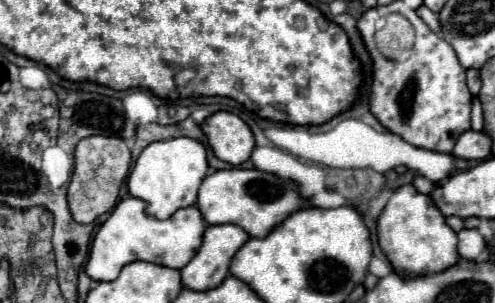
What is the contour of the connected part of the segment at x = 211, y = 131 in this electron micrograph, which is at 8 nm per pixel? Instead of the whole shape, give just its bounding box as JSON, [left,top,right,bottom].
[202,112,256,166]

